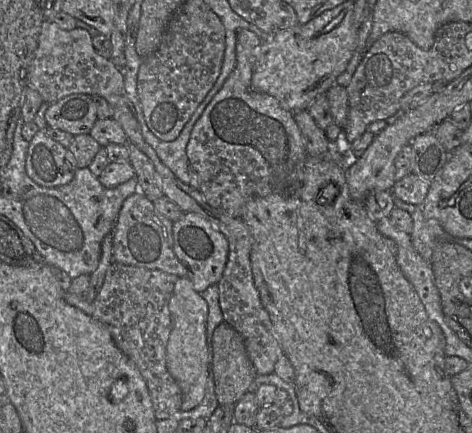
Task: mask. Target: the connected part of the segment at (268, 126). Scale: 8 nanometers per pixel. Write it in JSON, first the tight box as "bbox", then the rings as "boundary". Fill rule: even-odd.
{"bbox":[186,29,307,219],"boundary":[[[239,29],[236,34],[236,64],[221,89],[213,96],[196,121],[186,147],[192,170],[196,173],[204,201],[224,215],[241,219],[245,204],[255,197],[283,192],[293,184],[293,174],[307,156],[301,131],[293,113],[281,107],[273,96],[251,87],[254,56],[262,37],[255,29]]]}

